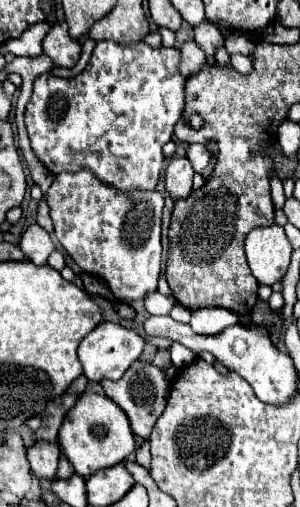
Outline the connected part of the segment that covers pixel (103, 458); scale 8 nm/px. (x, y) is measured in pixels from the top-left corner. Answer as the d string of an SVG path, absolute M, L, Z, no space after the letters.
M82 393L62 421L58 445L62 455L72 463L74 471L88 477L100 469L108 469L124 461L126 455L134 451L134 435L126 413L112 399L98 393Z

